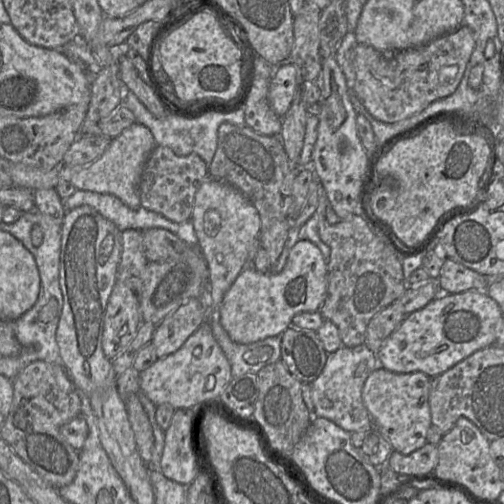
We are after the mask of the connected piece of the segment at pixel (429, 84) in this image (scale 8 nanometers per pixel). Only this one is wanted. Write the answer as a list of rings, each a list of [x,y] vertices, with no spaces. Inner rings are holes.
[[[463,24],[421,47],[407,50],[378,50],[356,42],[350,50],[356,74],[351,90],[372,118],[384,123],[402,121],[456,91],[475,45],[473,31]]]

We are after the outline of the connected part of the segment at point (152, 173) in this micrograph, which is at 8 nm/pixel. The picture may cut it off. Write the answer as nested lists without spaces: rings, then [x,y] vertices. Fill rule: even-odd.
[[[157,145],[145,164],[139,183],[141,206],[174,222],[188,222],[193,213],[195,195],[209,178],[208,163],[198,155],[179,156],[168,147]]]

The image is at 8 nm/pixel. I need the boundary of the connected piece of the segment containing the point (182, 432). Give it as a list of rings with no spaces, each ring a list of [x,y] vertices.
[[[203,406],[178,409],[171,423],[165,430],[165,440],[159,471],[168,479],[188,486],[201,472],[206,472],[210,466],[208,456],[200,436],[200,425]]]

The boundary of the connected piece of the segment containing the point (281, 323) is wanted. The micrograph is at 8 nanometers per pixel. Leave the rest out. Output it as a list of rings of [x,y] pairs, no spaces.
[[[301,240],[291,248],[281,272],[261,273],[253,268],[244,269],[218,307],[219,321],[231,340],[239,344],[280,336],[297,314],[319,311],[326,299],[327,288],[327,260],[314,243]]]

